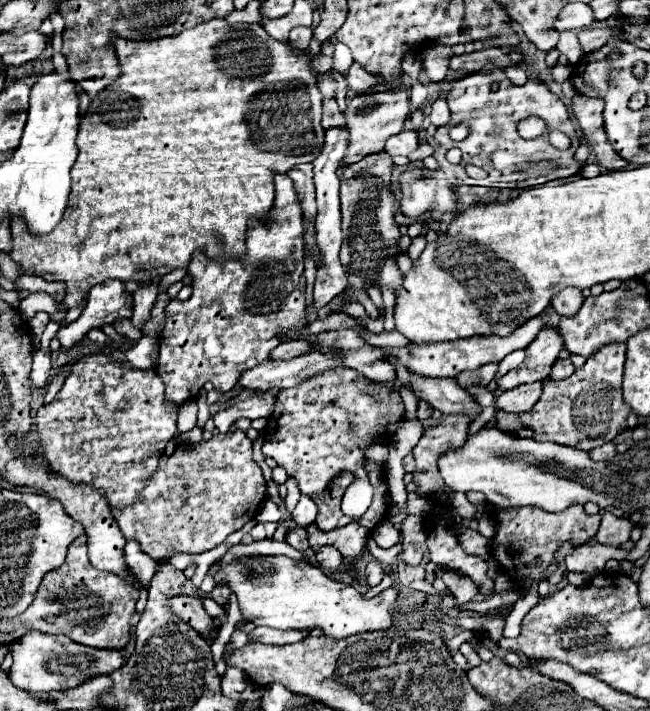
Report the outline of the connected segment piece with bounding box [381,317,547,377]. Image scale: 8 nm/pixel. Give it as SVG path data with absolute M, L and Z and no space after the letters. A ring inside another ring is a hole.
M547 317L531 319L507 337L491 335L491 337L471 337L471 339L457 339L457 341L447 341L447 343L427 343L427 345L409 343L405 347L391 347L391 349L381 347L381 351L387 359L387 363L391 363L393 367L403 365L405 369L409 369L415 375L423 375L423 377L457 377L463 371L473 371L473 369L479 369L481 365L487 365L487 363L499 363L505 355L509 355L517 349L525 349L537 337L537 333L543 329L545 323L547 323Z

